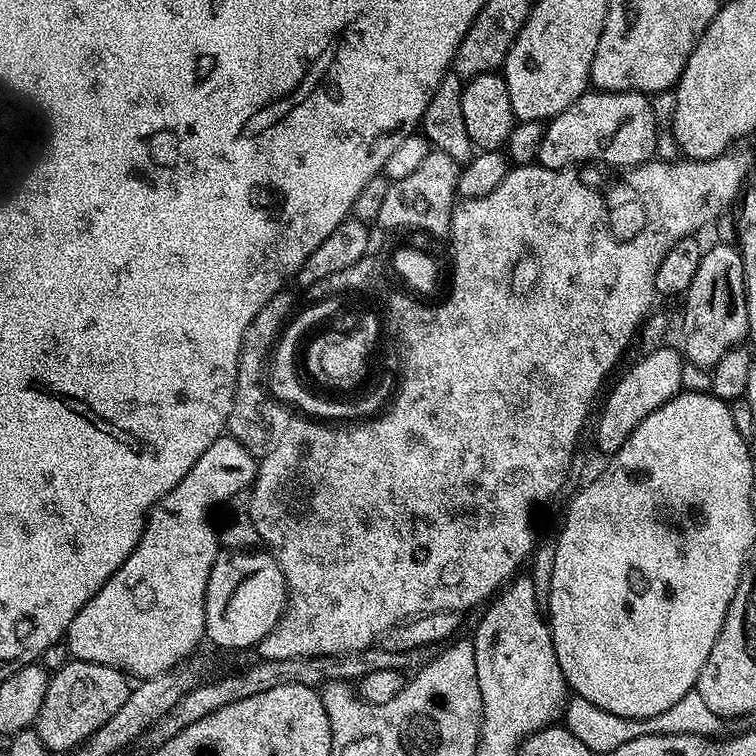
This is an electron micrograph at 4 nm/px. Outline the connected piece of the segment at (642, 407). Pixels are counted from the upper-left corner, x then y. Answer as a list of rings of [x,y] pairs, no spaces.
[[[656,346],[648,350],[637,364],[630,365],[621,374],[620,381],[612,389],[607,389],[608,397],[607,392],[603,397],[604,409],[596,420],[596,444],[605,454],[618,451],[626,438],[630,438],[630,434],[634,434],[634,430],[638,430],[638,426],[646,422],[650,414],[654,414],[654,410],[680,395],[682,370],[686,361],[677,349],[675,352],[672,348],[664,347]]]

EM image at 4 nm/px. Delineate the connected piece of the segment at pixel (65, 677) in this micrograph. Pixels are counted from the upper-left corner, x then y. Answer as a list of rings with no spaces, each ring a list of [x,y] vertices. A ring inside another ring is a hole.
[[[69,659],[62,670],[53,672],[48,677],[46,698],[42,698],[42,710],[38,710],[34,725],[38,738],[42,738],[52,754],[68,752],[71,748],[79,749],[88,737],[93,736],[103,724],[110,722],[114,714],[118,714],[129,691],[129,677],[118,669]]]

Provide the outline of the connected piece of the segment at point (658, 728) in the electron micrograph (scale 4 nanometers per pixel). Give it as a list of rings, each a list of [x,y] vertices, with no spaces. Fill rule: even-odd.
[[[694,690],[682,694],[682,698],[678,698],[678,702],[670,706],[670,710],[645,720],[610,714],[610,710],[602,710],[602,706],[594,706],[594,702],[586,702],[586,698],[573,695],[568,701],[567,708],[564,709],[562,720],[570,730],[570,734],[574,734],[574,738],[578,738],[578,742],[582,742],[582,746],[586,746],[594,754],[600,752],[611,754],[614,750],[618,750],[618,746],[626,746],[626,742],[634,742],[634,738],[650,734],[694,734],[712,738],[717,735],[715,732],[722,724],[722,717],[714,714],[714,710],[709,710],[702,694]]]

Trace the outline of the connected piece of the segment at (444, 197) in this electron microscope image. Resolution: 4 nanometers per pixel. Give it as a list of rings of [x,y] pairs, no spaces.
[[[429,150],[426,159],[408,177],[389,183],[375,223],[384,228],[413,228],[416,232],[447,237],[452,230],[452,209],[458,203],[456,187],[461,167],[450,154]]]

